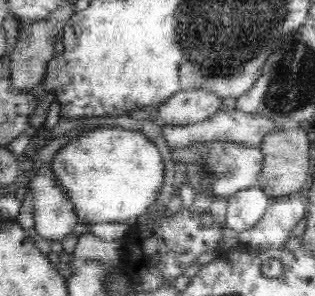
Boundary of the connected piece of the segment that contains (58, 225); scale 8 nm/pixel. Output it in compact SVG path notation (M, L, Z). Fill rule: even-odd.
M49 163L35 170L37 173L28 182L28 188L32 193L33 218L35 220L35 229L38 236L42 240L54 241L62 243L64 238L74 230L74 226L78 224L76 213L73 209L73 204L65 197L63 188L56 184L55 176L53 176Z

